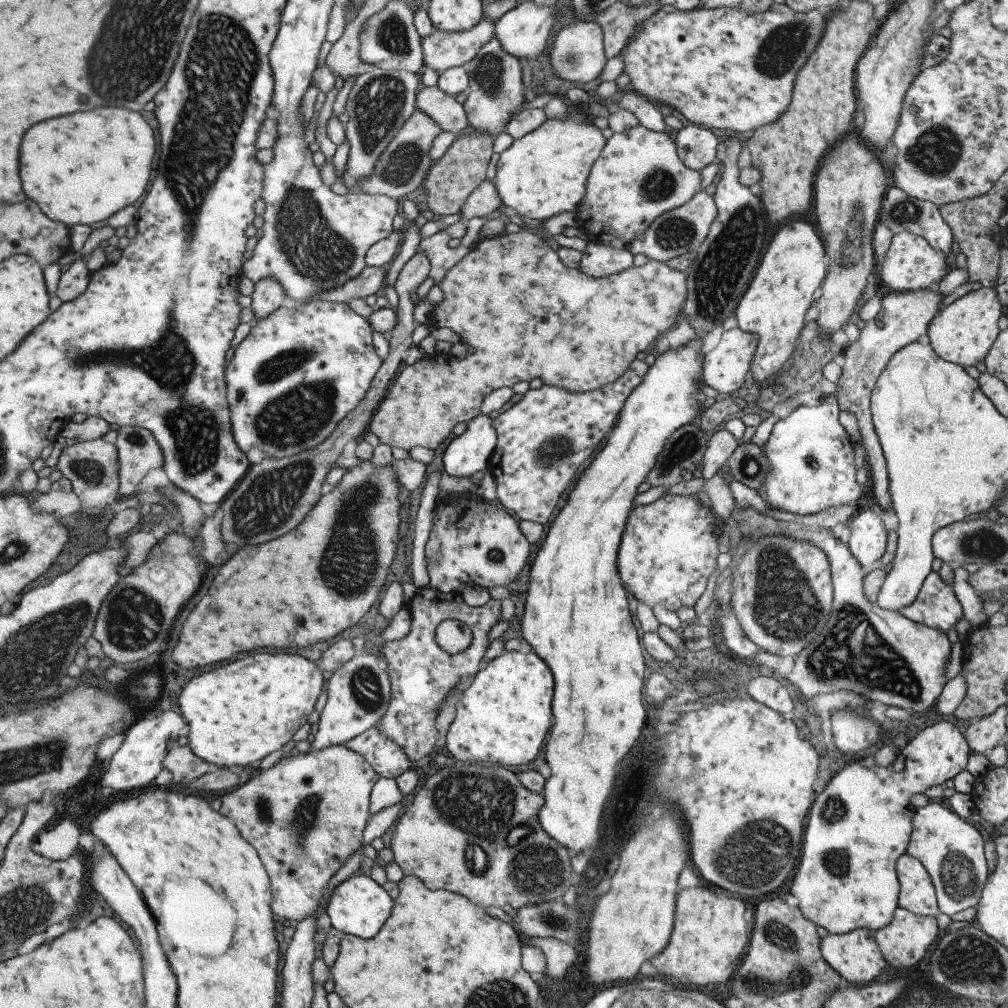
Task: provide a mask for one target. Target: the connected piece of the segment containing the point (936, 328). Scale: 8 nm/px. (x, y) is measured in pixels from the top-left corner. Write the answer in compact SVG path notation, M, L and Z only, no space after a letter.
M993 284L983 286L979 290L967 290L965 296L957 298L955 302L941 308L935 318L929 322L927 338L933 348L933 352L957 366L975 366L979 360L987 356L991 346L995 344L995 338L999 336L997 320L1003 314L1003 306L997 298L997 292Z

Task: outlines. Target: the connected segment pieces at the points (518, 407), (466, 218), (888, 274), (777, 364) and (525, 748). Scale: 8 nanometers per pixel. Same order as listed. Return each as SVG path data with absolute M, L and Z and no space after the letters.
M633 360L627 372L619 376L613 384L605 388L597 388L591 392L567 392L557 386L543 386L539 390L529 388L529 392L523 396L521 402L517 402L511 410L503 412L501 416L495 414L495 428L499 432L499 448L493 454L493 460L489 464L489 472L493 474L497 482L497 498L499 502L509 510L521 516L521 520L531 520L539 524L551 522L551 512L555 508L557 496L565 490L569 478L579 472L579 466L583 466L583 460L589 460L591 454L599 448L601 440L611 432L613 424L619 418L619 412L623 408L623 402L627 400L629 392L643 382L643 376L647 374L649 366L645 366L643 360Z
M485 180L469 198L469 202L465 204L463 212L459 216L463 216L463 222L471 222L473 218L487 218L491 212L499 210L499 206L503 206L503 198L497 190L495 180L489 182Z
M911 232L895 234L891 238L885 258L881 260L877 282L881 284L881 290L885 290L885 292L917 292L917 290L927 290L931 286L935 288L949 272L945 258L947 256L941 250L935 250L921 236L915 236Z
M803 220L783 224L767 244L753 278L735 308L737 328L759 336L759 344L751 362L755 382L773 382L785 360L795 354L799 334L805 326L805 314L817 300L819 286L827 272L825 246L815 230Z
M507 652L485 664L463 690L457 716L447 732L447 750L455 760L481 760L501 766L531 764L543 750L553 714L551 668L535 652Z

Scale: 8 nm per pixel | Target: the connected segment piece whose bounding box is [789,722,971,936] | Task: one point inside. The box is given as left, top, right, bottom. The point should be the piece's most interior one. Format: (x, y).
(845, 880)

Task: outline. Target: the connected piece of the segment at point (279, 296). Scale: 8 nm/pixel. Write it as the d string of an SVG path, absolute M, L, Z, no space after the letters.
M273 278L255 284L255 292L251 298L253 298L255 314L259 316L259 322L271 318L279 308L289 306L291 302L287 288L279 280L273 280Z

